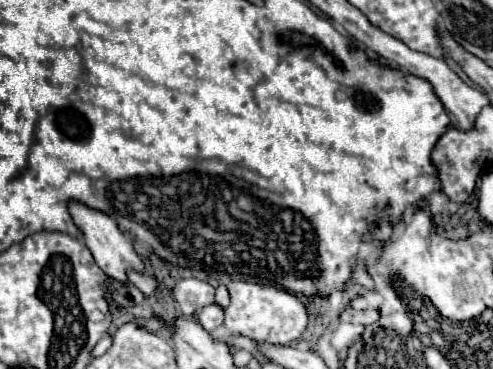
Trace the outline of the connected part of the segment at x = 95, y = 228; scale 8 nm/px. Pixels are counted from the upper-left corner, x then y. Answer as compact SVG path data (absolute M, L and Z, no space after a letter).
M76 200L68 202L68 210L70 210L70 216L72 216L74 224L82 232L82 240L88 246L88 250L92 252L94 262L104 270L104 274L108 274L110 278L126 284L126 272L128 270L142 272L144 264L142 264L140 256L134 252L130 238L118 228L118 222L110 214L94 210L94 208L90 208L90 206L82 204L82 202L76 202Z

